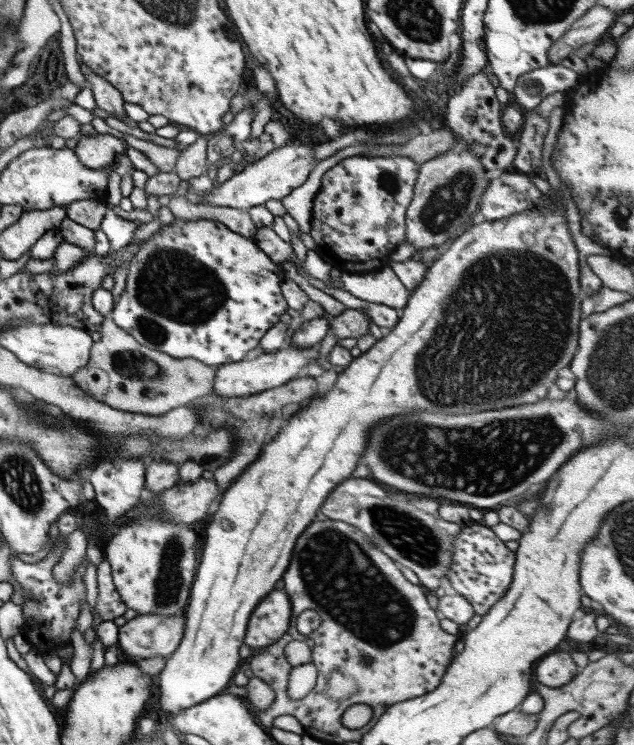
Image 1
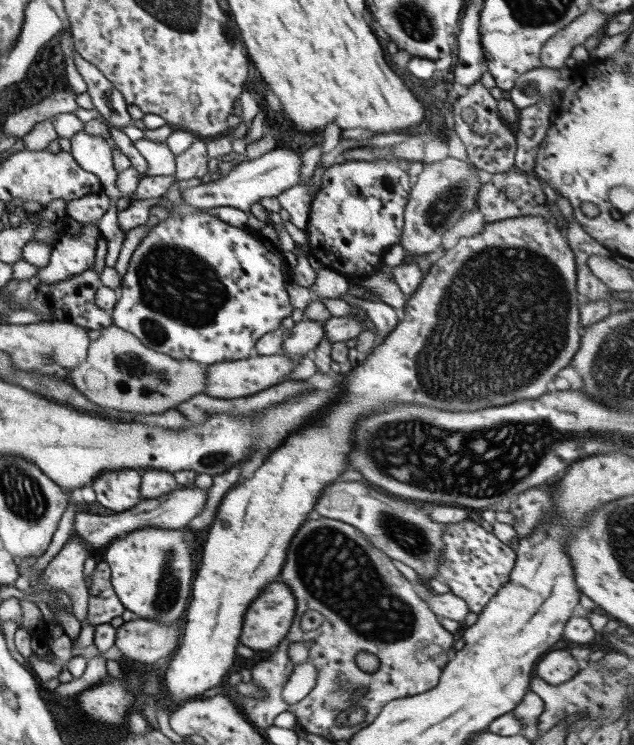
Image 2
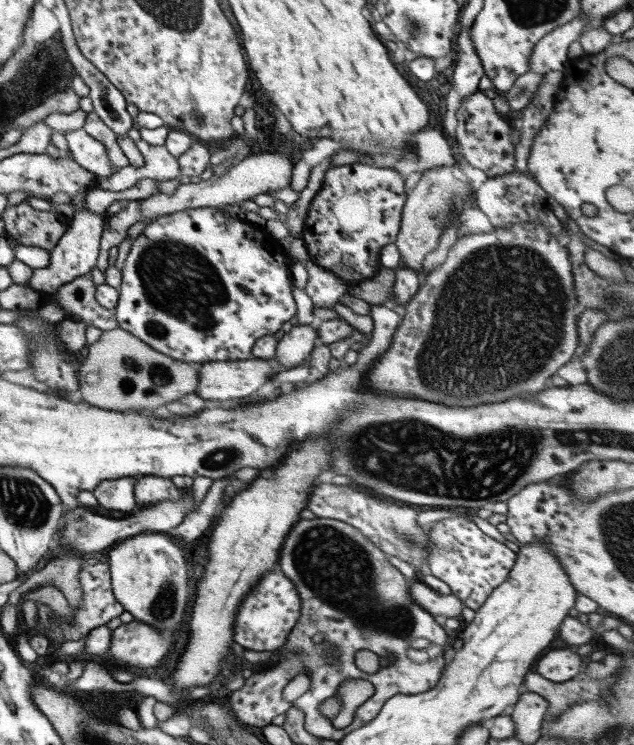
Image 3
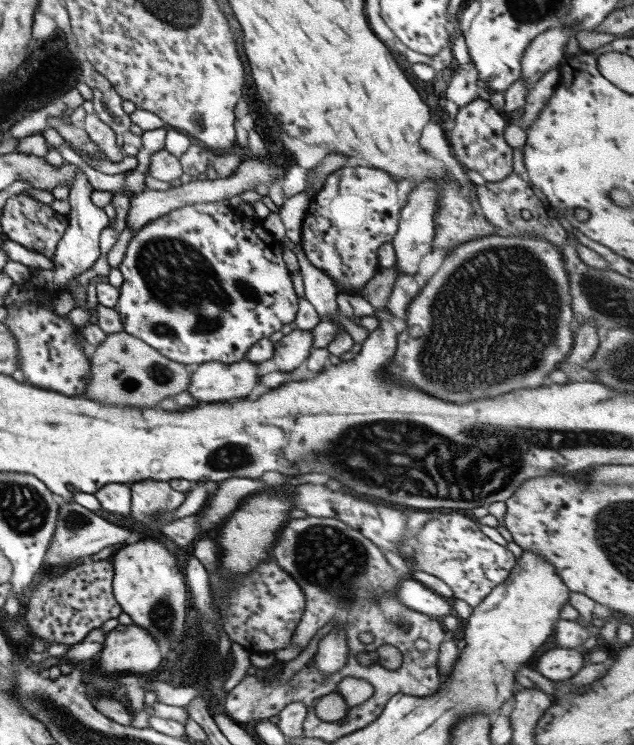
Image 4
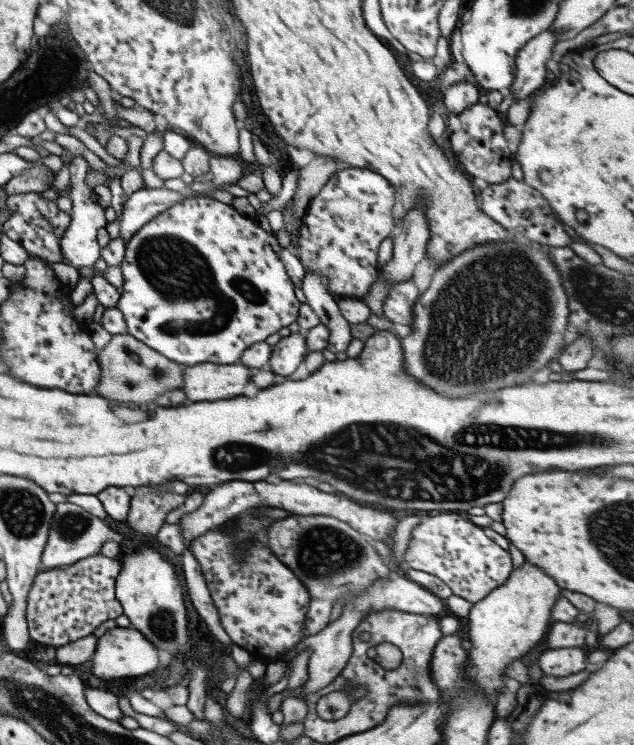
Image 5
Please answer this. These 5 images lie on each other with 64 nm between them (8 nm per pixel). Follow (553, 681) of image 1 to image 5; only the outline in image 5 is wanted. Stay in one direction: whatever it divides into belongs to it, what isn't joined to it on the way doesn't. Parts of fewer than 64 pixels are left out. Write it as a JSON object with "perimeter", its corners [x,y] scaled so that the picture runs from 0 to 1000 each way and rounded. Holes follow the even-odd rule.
{"perimeter":[[[913,870],[863,872],[850,881],[850,897],[856,907],[897,907],[923,897],[923,878]]]}

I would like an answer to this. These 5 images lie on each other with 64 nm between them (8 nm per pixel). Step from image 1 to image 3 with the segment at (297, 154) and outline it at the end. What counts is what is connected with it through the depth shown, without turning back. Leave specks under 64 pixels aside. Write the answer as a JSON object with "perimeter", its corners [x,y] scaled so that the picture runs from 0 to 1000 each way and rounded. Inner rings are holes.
{"perimeter":[[[405,204],[401,208],[391,208],[385,205],[382,215],[374,220],[364,220],[358,228],[341,232],[339,236],[323,235],[311,247],[284,247],[270,262],[246,258],[237,264],[218,268],[219,295],[238,295],[244,290],[265,289],[293,279],[379,277],[380,271],[397,268],[402,262],[456,251],[456,246],[462,242],[459,221],[462,219],[440,207]]]}

